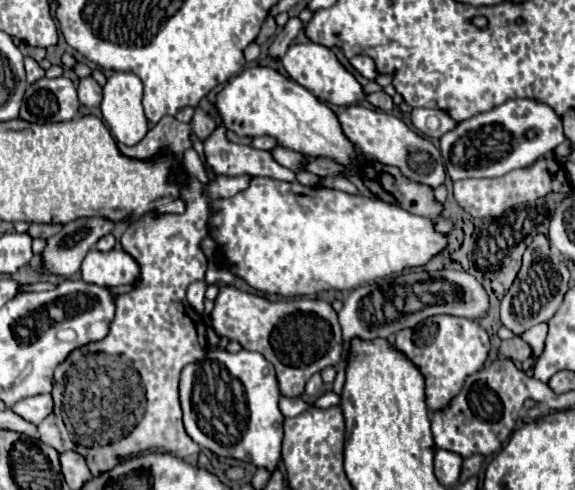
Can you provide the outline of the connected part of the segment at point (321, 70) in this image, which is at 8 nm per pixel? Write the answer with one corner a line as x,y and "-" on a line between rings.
306,42
306,44
292,44
286,54
282,56
282,66
284,70
288,72
288,76
298,82
300,86
308,88
314,96
318,96
320,100
328,102
328,104
336,104
336,106
350,106
350,104
356,104
360,100
368,100
372,106
384,110
384,112
390,112
392,110
392,98
380,90
380,92
374,92
374,94
364,94
360,82
338,62
336,54
326,48
326,46
320,46
320,44
314,44
314,42

